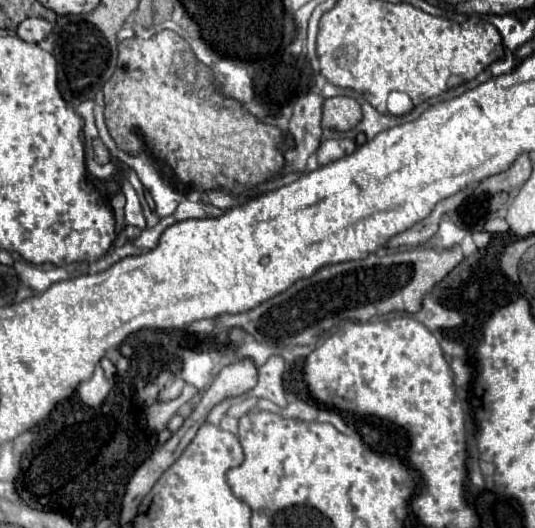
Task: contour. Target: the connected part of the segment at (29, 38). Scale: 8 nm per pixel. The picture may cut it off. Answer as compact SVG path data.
M27 18L17 26L17 36L25 42L41 42L53 30L53 24L45 18Z

